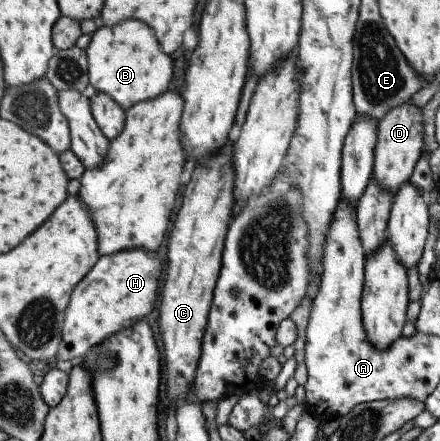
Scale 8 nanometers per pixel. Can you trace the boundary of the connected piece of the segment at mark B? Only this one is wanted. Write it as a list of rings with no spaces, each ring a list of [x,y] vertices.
[[[127,19],[115,25],[99,24],[90,34],[90,41],[84,51],[88,93],[104,93],[123,110],[135,103],[158,97],[169,86],[171,58],[161,52],[152,30],[140,20]]]

